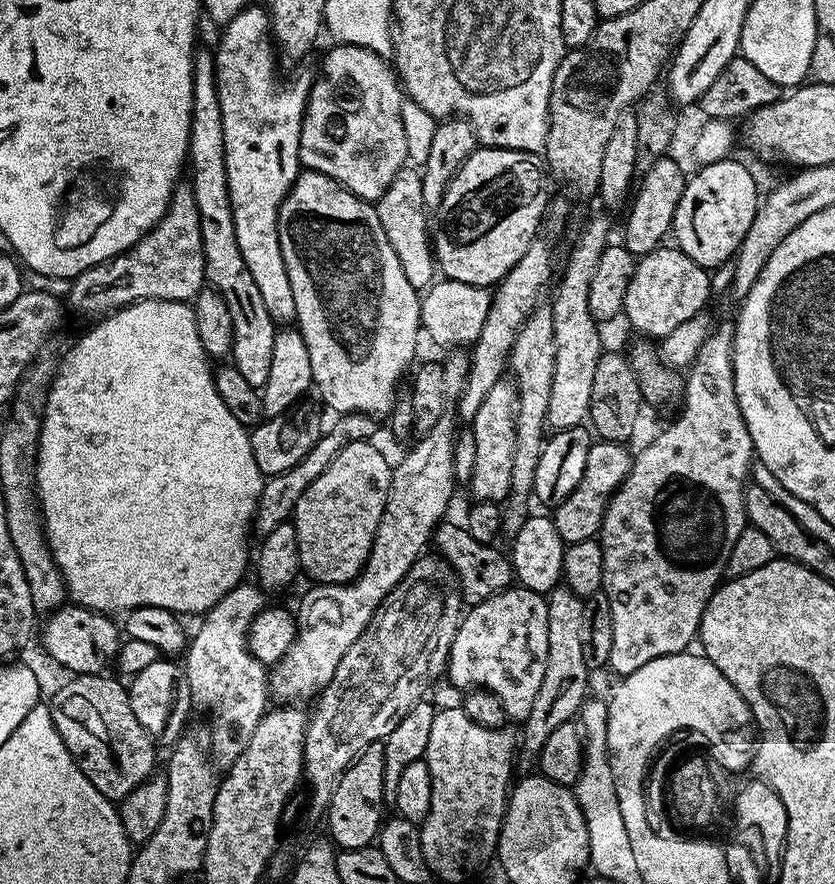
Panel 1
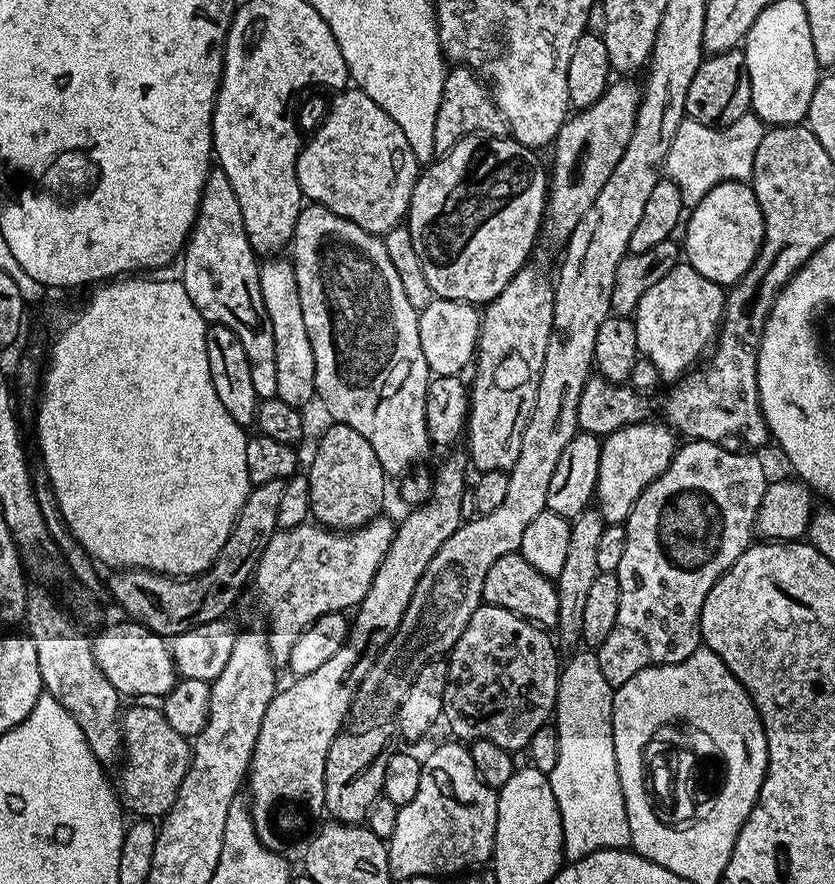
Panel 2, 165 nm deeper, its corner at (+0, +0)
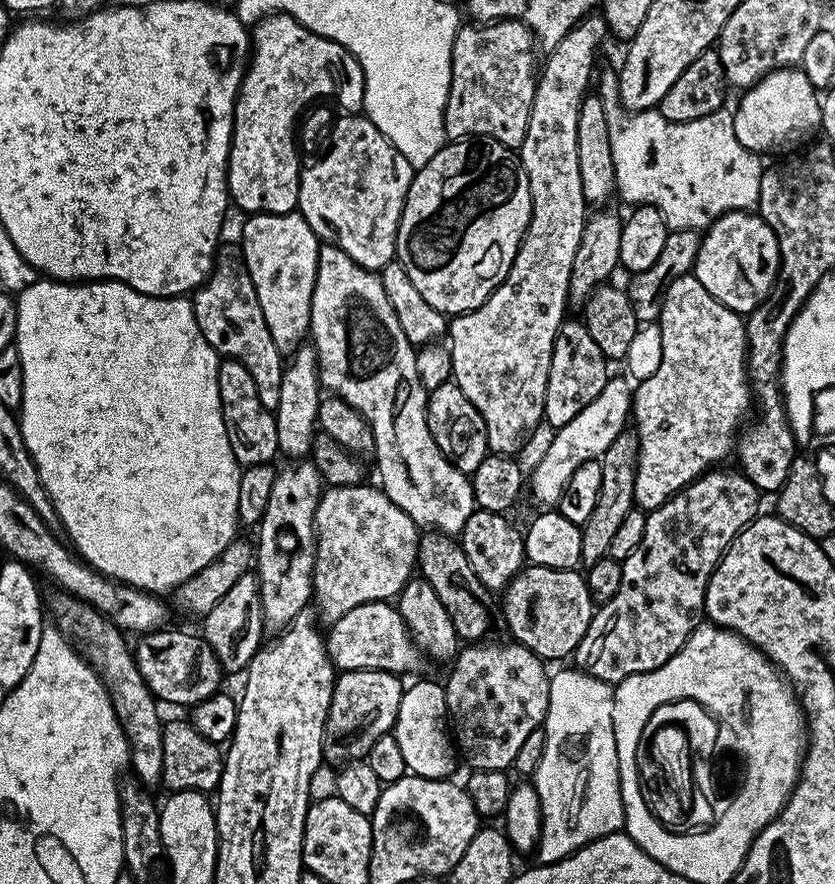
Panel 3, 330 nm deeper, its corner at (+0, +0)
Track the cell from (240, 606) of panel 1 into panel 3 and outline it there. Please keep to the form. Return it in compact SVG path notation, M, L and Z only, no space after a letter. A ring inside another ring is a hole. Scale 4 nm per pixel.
M365 482L355 484L354 486L342 486L341 488L328 486L320 494L318 510L316 511L316 561L312 571L312 594L314 597L314 608L315 604L317 608L315 608L315 611L318 613L319 619L323 623L325 620L325 625L328 626L338 622L338 618L342 618L342 614L350 614L350 610L354 610L354 606L362 606L363 604L378 602L379 600L388 602L393 598L399 597L400 592L404 588L404 583L413 579L414 573L417 571L416 551L419 549L419 540L422 535L421 529L405 512L398 510L398 506L394 506L394 502L390 502L390 498L386 493L379 487L373 486L371 488L370 484Z

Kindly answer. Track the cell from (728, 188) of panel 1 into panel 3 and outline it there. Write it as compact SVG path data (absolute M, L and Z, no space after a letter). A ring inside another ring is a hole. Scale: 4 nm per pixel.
M755 211L727 212L701 235L694 274L722 306L747 314L770 294L780 273L780 247L774 230Z

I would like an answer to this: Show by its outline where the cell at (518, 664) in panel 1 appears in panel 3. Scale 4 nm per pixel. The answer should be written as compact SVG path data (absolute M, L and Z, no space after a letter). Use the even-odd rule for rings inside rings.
M510 640L506 642L480 642L470 644L457 653L452 672L445 681L447 710L452 723L454 740L465 760L473 771L500 770L507 771L516 759L516 768L522 777L531 777L538 770L538 762L542 762L542 750L546 750L546 738L541 727L549 709L550 674L539 656L533 654L528 647Z

